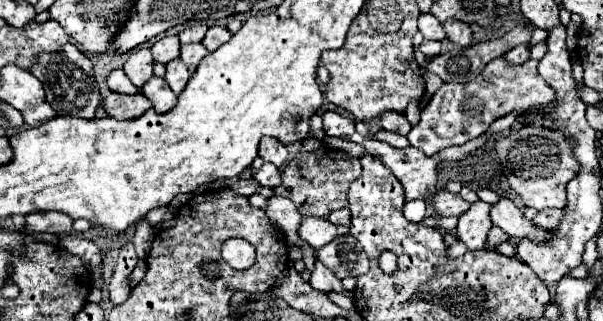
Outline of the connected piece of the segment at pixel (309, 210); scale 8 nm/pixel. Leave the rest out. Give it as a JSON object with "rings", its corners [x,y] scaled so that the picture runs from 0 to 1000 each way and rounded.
{"rings":[[[532,458],[519,477],[496,470],[493,489],[468,526],[468,570],[456,589],[456,607],[479,614],[502,676],[526,670],[542,676],[546,664],[575,645],[575,589],[599,545],[599,508],[589,489],[575,489],[569,470]]]}

